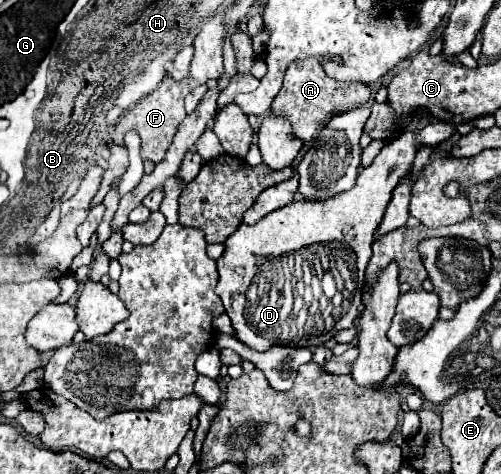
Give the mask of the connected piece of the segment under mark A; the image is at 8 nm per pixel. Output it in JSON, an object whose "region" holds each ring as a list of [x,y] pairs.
{"region":[[[306,57],[296,63],[290,63],[286,75],[284,75],[284,85],[280,93],[276,95],[272,103],[272,113],[274,115],[288,115],[294,135],[302,141],[314,139],[332,119],[332,115],[338,115],[340,111],[346,111],[348,107],[362,107],[370,101],[370,87],[364,83],[340,83],[332,77],[326,75],[324,71],[324,57]]]}

